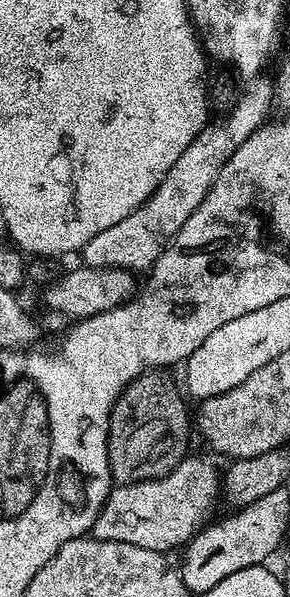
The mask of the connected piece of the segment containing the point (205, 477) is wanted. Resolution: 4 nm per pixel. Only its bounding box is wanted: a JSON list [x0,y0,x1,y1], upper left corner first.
[92,455,220,554]

